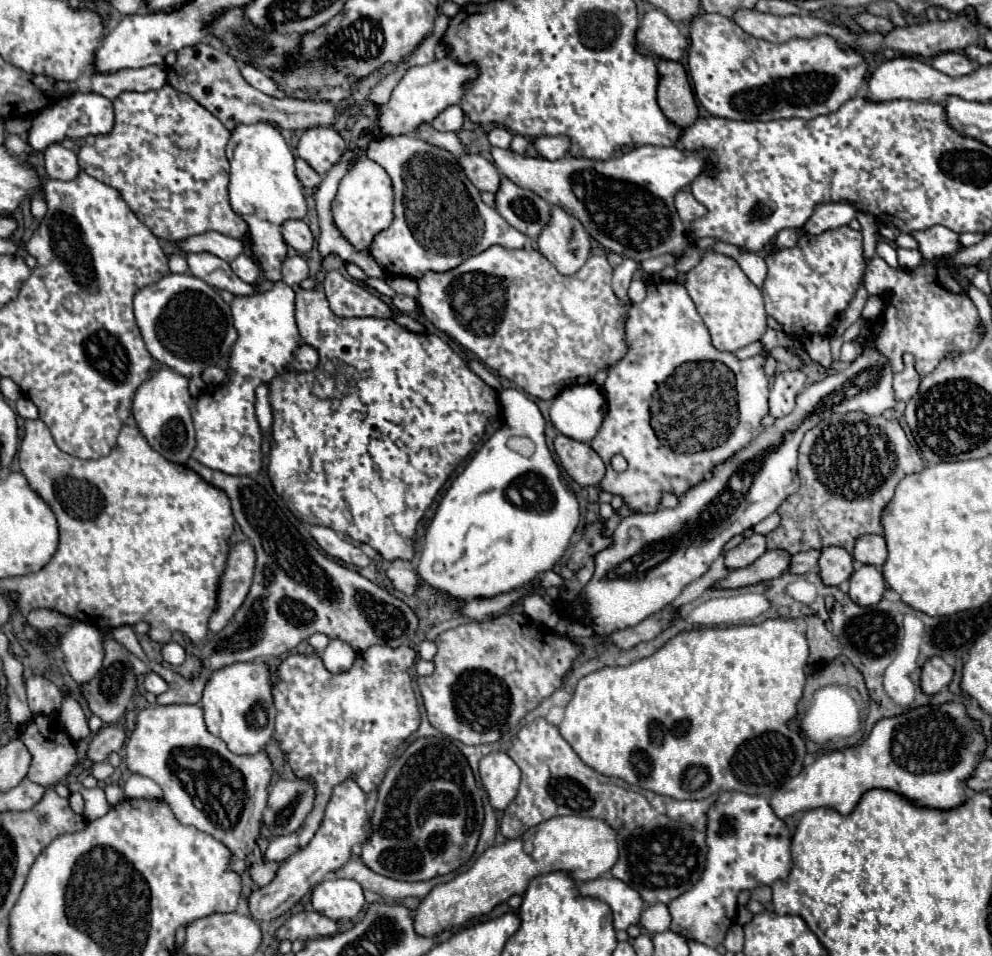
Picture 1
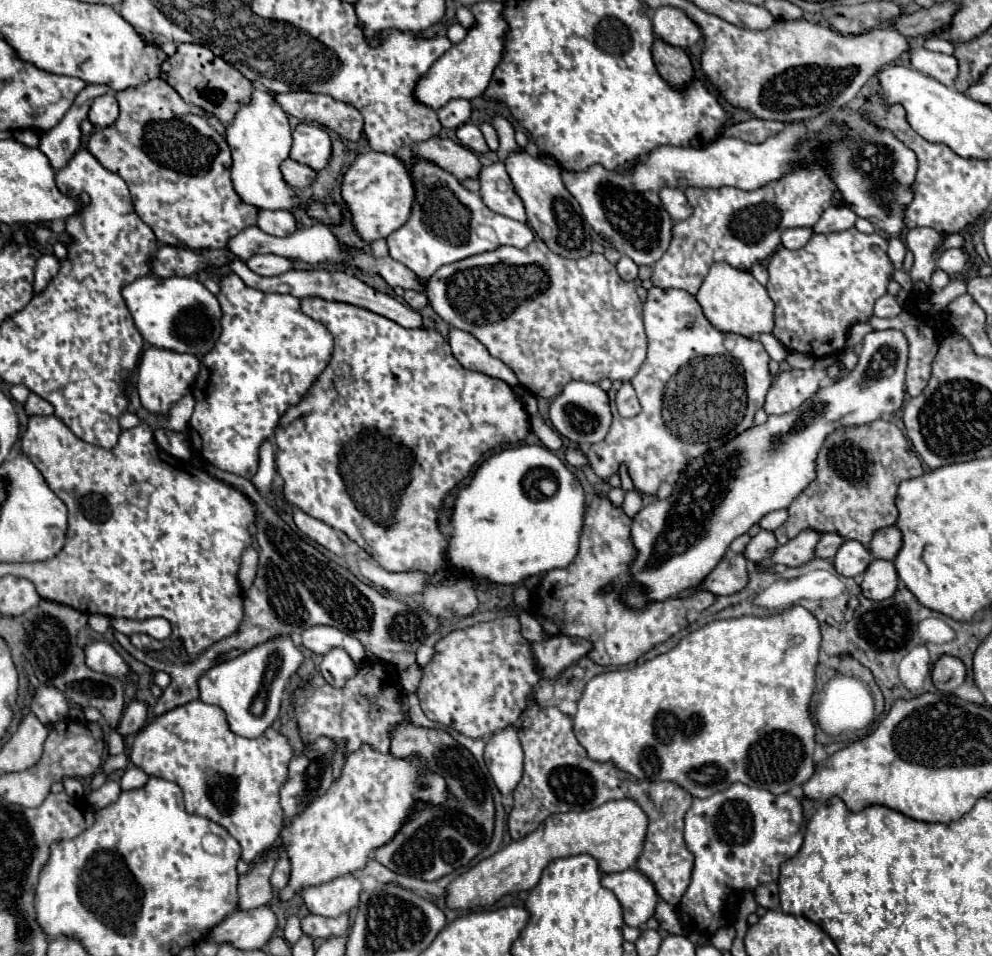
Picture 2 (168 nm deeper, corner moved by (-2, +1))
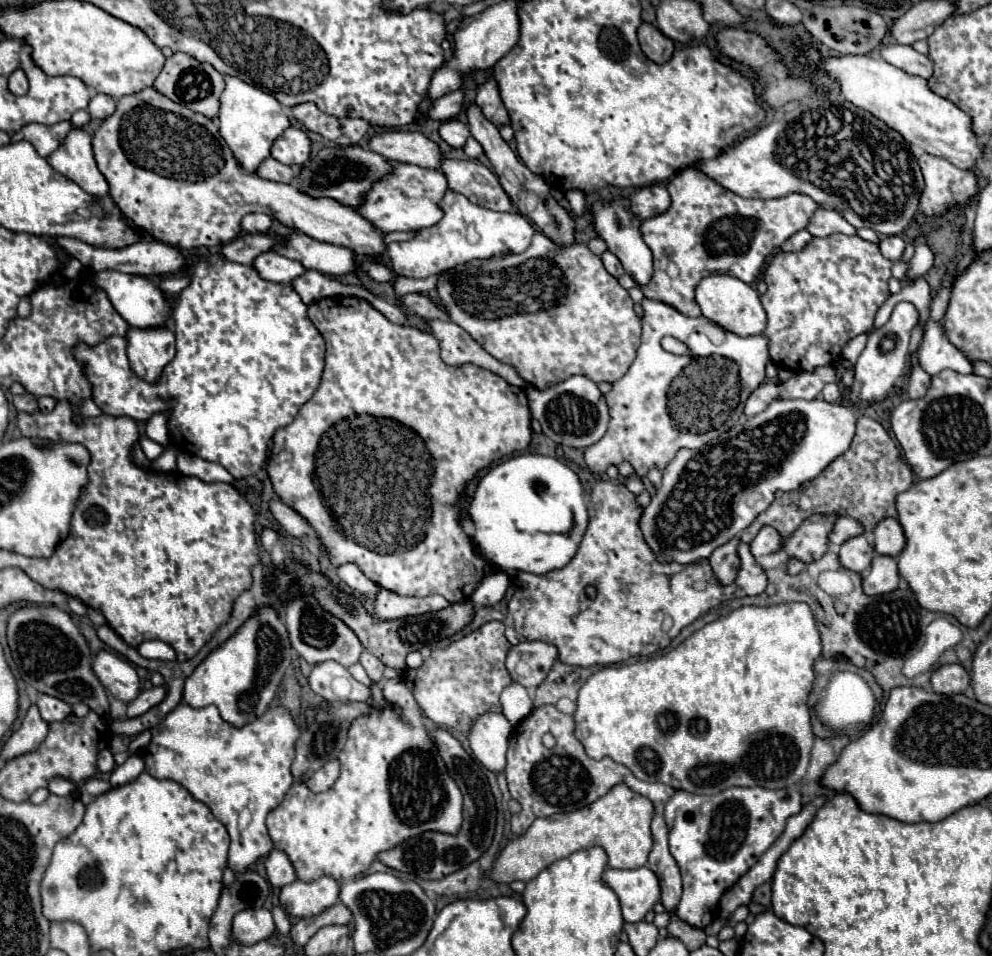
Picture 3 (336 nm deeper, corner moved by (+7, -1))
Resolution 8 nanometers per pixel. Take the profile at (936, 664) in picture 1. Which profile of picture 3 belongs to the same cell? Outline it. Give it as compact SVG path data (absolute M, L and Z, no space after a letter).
M954 663L954 665L938 667L932 673L930 683L936 693L946 693L946 695L948 693L964 693L970 683L970 677L960 663Z

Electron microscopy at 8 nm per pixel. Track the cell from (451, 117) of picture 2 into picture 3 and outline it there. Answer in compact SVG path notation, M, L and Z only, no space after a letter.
M462 89L458 91L452 91L440 99L436 99L428 111L428 117L436 119L436 121L448 121L448 119L454 119L460 111L462 111Z

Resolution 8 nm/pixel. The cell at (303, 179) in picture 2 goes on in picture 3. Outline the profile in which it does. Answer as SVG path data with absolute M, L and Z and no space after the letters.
M266 157L258 165L256 175L262 177L262 179L268 179L268 181L278 181L278 183L290 183L294 179L292 167L288 167L284 163L278 163L274 157Z

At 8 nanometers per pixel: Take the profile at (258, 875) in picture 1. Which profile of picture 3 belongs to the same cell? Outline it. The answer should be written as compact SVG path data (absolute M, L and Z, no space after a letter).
M274 849L268 855L268 859L266 859L266 873L268 873L268 881L274 887L284 887L286 883L292 883L296 879L296 871L294 871L292 861L280 849Z

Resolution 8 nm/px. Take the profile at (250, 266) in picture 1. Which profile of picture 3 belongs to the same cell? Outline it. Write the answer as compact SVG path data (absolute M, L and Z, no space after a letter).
M270 251L270 255L258 255L258 259L254 259L254 267L264 279L276 283L292 283L306 273L306 267L300 261L288 259L274 251Z

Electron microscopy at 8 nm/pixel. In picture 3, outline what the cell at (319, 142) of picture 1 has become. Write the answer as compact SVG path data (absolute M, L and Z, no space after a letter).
M288 127L280 137L274 139L270 155L284 165L300 167L310 157L310 139L298 127Z

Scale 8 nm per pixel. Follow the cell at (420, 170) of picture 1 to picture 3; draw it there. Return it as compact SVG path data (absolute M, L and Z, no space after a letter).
M448 191L444 195L442 209L444 209L444 219L440 223L418 231L418 235L408 243L388 245L388 257L398 275L424 279L474 259L490 259L494 255L502 257L508 253L522 253L528 249L532 235L536 233L534 225L524 215L498 213L498 211L480 207L454 191Z

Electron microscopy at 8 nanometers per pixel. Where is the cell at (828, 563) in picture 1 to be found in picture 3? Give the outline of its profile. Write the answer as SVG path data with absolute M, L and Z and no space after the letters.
M858 535L848 539L846 543L842 543L842 549L838 553L842 567L852 569L856 573L862 573L864 569L870 567L872 557L874 557L874 547L870 545L868 537Z

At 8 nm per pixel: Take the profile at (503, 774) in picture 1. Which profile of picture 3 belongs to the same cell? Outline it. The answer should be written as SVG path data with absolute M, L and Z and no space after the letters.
M482 713L474 719L474 725L468 733L470 749L474 757L494 773L500 773L506 767L506 749L512 725L502 713Z

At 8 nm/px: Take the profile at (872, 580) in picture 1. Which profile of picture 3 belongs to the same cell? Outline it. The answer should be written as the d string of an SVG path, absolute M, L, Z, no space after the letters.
M876 555L872 559L872 567L864 573L862 585L866 595L882 595L894 591L898 587L898 581L900 581L900 573L896 559L888 555Z

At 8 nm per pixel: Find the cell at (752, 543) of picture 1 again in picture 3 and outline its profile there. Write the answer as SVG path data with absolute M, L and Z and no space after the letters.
M766 525L766 527L760 529L756 539L750 543L750 549L752 549L754 557L760 557L760 555L768 555L768 553L780 551L782 543L784 543L784 537L774 527Z

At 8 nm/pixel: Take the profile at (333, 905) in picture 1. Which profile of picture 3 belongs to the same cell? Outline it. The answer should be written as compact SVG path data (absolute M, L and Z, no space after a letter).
M320 877L312 883L296 879L280 891L280 905L292 917L312 917L332 907L338 901L338 883L330 877Z

